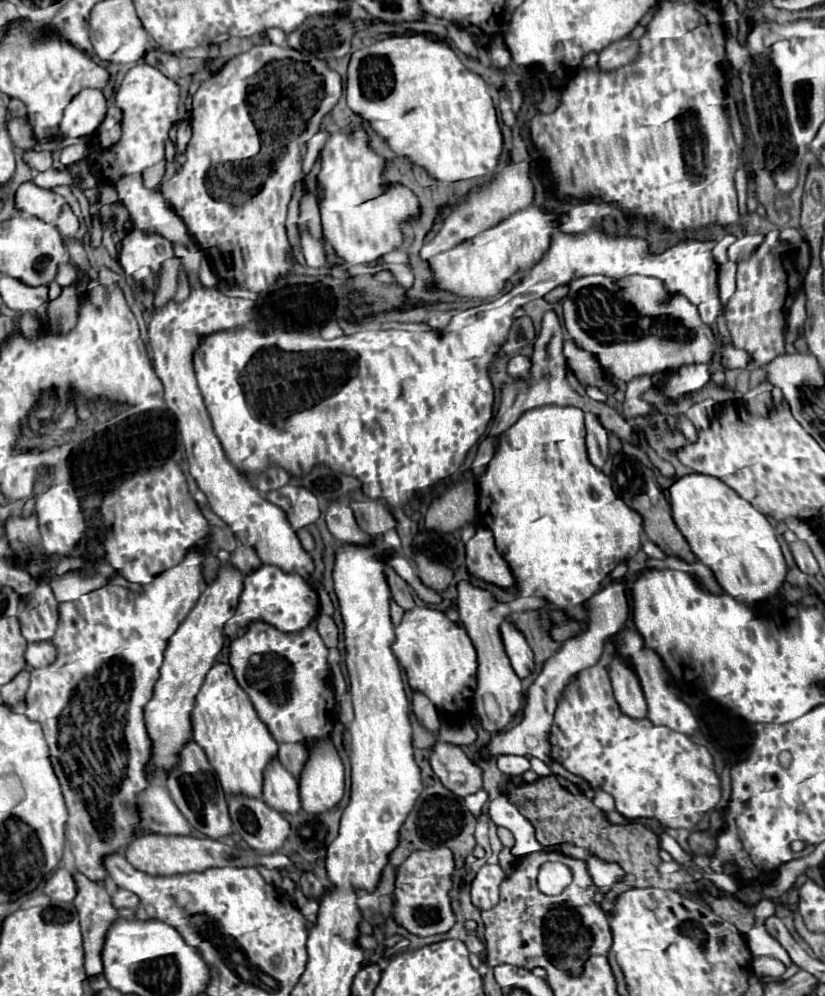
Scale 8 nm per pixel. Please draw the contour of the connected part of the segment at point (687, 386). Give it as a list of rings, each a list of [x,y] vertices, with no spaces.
[[[691,364],[691,366],[681,366],[679,370],[669,372],[661,390],[671,400],[681,400],[687,392],[699,390],[707,382],[709,382],[709,366]]]

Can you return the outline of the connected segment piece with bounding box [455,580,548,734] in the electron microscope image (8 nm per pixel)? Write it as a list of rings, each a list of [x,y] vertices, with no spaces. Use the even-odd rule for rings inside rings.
[[[461,580],[457,582],[457,604],[455,606],[459,612],[459,620],[463,628],[467,630],[467,636],[471,638],[475,652],[477,652],[477,664],[479,664],[477,666],[477,690],[475,690],[477,718],[487,732],[491,734],[501,732],[511,724],[513,714],[521,708],[523,690],[521,690],[521,680],[511,668],[511,662],[505,654],[499,624],[511,613],[547,609],[548,603],[537,597],[516,597],[509,604],[497,602],[489,590],[477,588],[471,582]]]

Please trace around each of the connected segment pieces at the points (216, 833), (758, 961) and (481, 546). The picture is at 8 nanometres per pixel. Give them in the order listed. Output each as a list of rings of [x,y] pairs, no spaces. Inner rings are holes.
[[[189,742],[183,748],[183,752],[179,754],[179,766],[175,770],[171,770],[169,776],[167,776],[167,788],[171,792],[173,802],[177,804],[181,814],[187,818],[187,822],[191,824],[193,830],[197,830],[203,836],[209,836],[213,840],[219,840],[223,836],[233,834],[233,824],[231,824],[231,818],[229,818],[225,792],[219,784],[217,774],[209,766],[205,752],[195,742]]]
[[[771,956],[756,957],[751,965],[758,978],[763,977],[763,974],[770,977],[781,976],[785,972],[783,962],[779,962],[777,958],[771,958]]]
[[[477,524],[475,536],[465,544],[467,548],[467,568],[471,574],[485,582],[493,582],[505,590],[515,590],[515,580],[509,564],[499,556],[493,542],[493,532]]]

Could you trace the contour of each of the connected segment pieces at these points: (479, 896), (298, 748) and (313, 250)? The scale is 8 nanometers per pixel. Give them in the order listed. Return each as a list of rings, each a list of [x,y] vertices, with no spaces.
[[[485,864],[475,880],[471,882],[471,902],[479,910],[491,910],[499,902],[499,884],[503,882],[505,872],[501,866]]]
[[[279,744],[277,758],[281,764],[297,778],[301,772],[301,766],[305,764],[307,758],[307,748],[303,744]]]
[[[301,236],[301,246],[303,246],[303,254],[305,254],[305,260],[307,260],[307,266],[313,266],[313,268],[329,266],[321,240],[313,240],[311,236]]]

